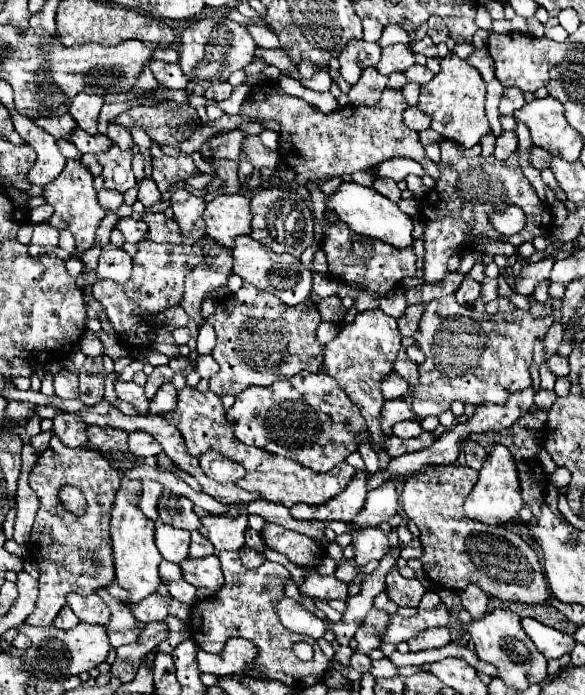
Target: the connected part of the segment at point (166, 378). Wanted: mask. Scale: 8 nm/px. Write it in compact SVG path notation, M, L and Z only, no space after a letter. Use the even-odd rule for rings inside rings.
M155 366L153 374L147 378L147 384L145 384L145 396L147 396L147 400L151 400L155 396L155 392L159 390L161 384L171 382L173 380L173 374L175 372L169 366Z

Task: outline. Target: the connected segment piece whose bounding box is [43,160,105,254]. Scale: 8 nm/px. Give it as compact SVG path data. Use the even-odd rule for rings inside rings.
M67 160L63 172L43 188L43 198L47 204L55 208L53 216L49 218L49 226L53 228L67 228L77 244L79 254L89 250L95 244L95 232L105 218L105 208L97 200L97 190L93 188L93 174L81 160Z

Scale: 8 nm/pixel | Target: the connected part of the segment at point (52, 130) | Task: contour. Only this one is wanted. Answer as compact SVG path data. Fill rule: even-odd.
M65 114L65 116L53 116L53 118L41 116L41 118L35 120L35 124L41 126L43 130L47 130L55 138L67 138L71 134L71 130L75 128L75 120L69 114Z

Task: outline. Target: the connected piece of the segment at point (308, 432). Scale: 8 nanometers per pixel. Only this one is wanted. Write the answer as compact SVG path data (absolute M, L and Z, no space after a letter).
M301 372L271 386L247 388L227 410L227 420L241 442L281 458L297 460L315 472L331 470L359 448L357 440L369 440L361 412L353 408L353 402L345 396L337 380L325 372Z

